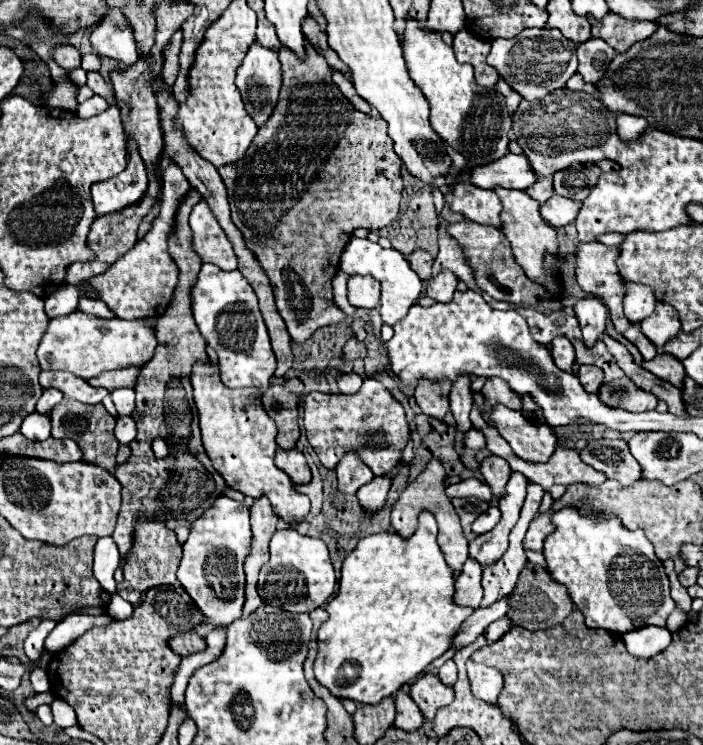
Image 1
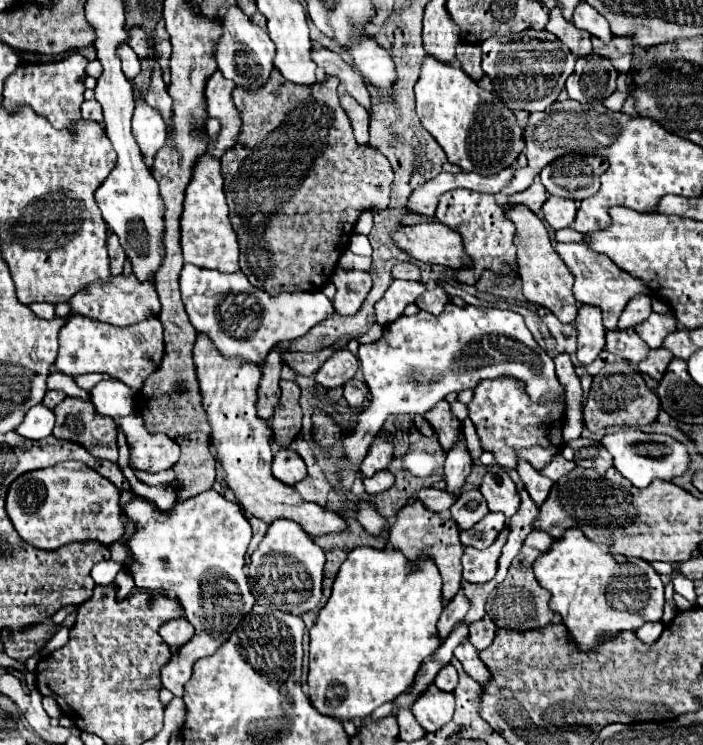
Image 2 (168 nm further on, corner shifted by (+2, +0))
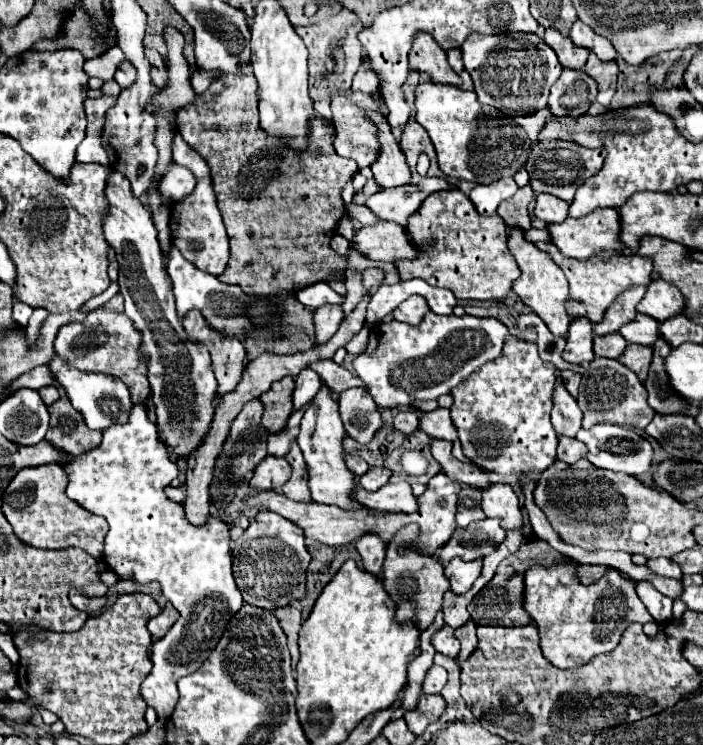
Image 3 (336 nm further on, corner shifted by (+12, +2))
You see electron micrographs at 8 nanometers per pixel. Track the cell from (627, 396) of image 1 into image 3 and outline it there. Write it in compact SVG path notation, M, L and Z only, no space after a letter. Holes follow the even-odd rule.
M596 357L594 361L588 363L586 373L582 375L580 383L580 393L576 397L578 407L584 413L582 427L592 427L596 423L612 423L612 425L622 425L622 427L638 427L644 429L652 417L654 409L648 405L648 395L644 385L632 371L628 371L622 363L616 359L606 359L606 357Z

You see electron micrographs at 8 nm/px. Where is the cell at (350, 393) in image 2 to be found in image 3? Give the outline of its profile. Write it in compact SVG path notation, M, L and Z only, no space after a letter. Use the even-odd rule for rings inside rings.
M360 387L342 391L338 403L346 435L358 441L360 445L368 445L374 435L382 429L378 405L372 401L368 391Z

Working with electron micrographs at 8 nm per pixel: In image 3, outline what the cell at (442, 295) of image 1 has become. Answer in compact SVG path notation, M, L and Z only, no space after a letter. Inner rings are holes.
M412 295L412 299L406 299L400 307L396 307L392 317L394 317L394 321L414 327L422 321L422 317L426 313L428 313L428 303L424 303L424 299L420 299L418 295Z

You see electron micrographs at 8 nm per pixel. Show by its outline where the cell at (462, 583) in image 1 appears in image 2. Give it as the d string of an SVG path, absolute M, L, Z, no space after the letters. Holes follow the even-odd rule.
M460 587L458 593L444 605L444 611L438 619L440 637L446 637L446 633L450 633L450 629L466 617L468 609L470 609L470 599L464 595L464 587Z

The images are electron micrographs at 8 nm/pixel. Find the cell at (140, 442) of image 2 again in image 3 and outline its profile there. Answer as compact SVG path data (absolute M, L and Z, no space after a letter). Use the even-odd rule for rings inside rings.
M134 405L132 415L124 427L110 427L108 431L104 431L102 443L98 447L78 457L64 457L60 465L68 475L66 495L72 501L80 503L80 507L84 507L86 511L102 515L110 525L104 539L104 561L108 563L108 567L120 577L132 577L138 585L158 581L162 585L164 597L168 597L180 613L180 619L170 627L170 631L162 639L152 643L152 671L140 687L140 697L158 713L158 721L168 721L178 703L176 681L184 675L194 673L196 667L200 667L204 659L208 659L208 655L220 641L228 619L244 605L244 601L232 577L228 525L220 519L210 517L204 527L192 527L184 515L184 507L172 503L166 497L164 488L178 476L178 467L169 458L167 448L160 443L156 425L146 417L146 413L148 411L144 405Z

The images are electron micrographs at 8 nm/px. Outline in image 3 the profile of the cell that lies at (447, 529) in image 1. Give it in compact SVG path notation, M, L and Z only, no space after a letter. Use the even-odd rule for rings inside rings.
M408 525L396 533L396 539L392 545L386 549L386 561L382 569L382 579L384 579L384 589L396 603L396 621L412 621L416 629L424 631L426 627L432 625L436 613L442 607L442 595L450 589L448 579L444 575L444 567L438 563L436 557L422 557L414 551L406 551L404 555L398 553L398 545L406 539L416 537L416 527Z

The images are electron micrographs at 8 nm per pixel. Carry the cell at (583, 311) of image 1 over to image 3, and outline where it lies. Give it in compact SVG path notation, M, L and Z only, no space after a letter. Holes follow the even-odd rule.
M576 319L570 323L570 331L566 337L566 349L564 349L564 361L568 363L590 363L594 359L592 351L592 323L588 319Z

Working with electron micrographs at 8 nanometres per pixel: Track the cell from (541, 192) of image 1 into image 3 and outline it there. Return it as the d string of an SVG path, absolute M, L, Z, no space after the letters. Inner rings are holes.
M530 185L522 187L516 191L516 195L512 195L510 199L502 201L498 207L498 215L504 219L504 223L508 227L518 227L518 229L530 229L530 211L528 205L534 199L534 191Z

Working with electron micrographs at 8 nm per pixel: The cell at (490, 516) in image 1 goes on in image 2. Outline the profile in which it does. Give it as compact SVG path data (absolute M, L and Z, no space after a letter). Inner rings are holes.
M488 513L472 529L462 531L460 533L460 541L462 541L462 545L484 549L484 547L492 545L492 541L496 539L496 535L502 531L504 523L506 523L506 517L502 513Z

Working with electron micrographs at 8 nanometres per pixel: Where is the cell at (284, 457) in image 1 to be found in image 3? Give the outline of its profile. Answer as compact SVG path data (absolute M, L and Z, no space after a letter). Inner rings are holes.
M266 457L256 469L252 479L248 481L254 491L280 491L280 487L290 479L292 467L286 459Z

